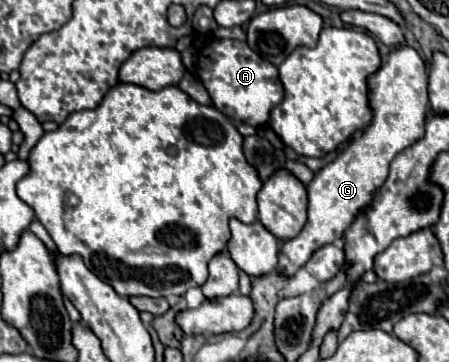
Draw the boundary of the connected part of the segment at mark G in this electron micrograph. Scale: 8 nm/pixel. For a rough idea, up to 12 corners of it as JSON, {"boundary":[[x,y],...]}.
{"boundary":[[402,44],[368,76],[368,126],[308,184],[294,276],[338,244],[424,136],[428,68]]}

